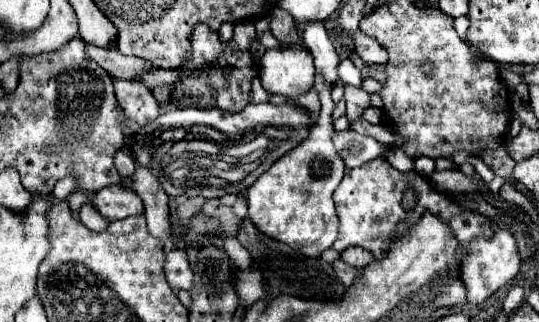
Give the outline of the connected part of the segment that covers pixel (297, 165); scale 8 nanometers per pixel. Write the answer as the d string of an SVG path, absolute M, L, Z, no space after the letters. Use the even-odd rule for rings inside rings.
M316 72L314 86L322 102L322 112L316 124L310 128L308 138L286 152L284 158L276 160L248 188L248 218L258 226L258 230L312 258L328 250L338 238L338 214L332 194L346 170L330 140L334 130L332 110L336 104L330 96L330 86L320 72ZM314 170L318 170L318 174L314 174Z

